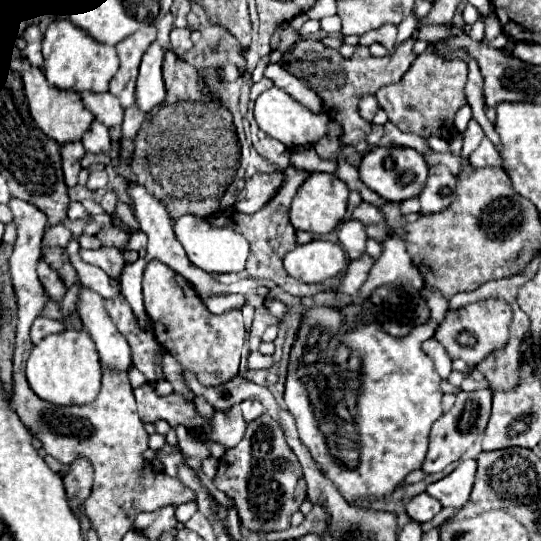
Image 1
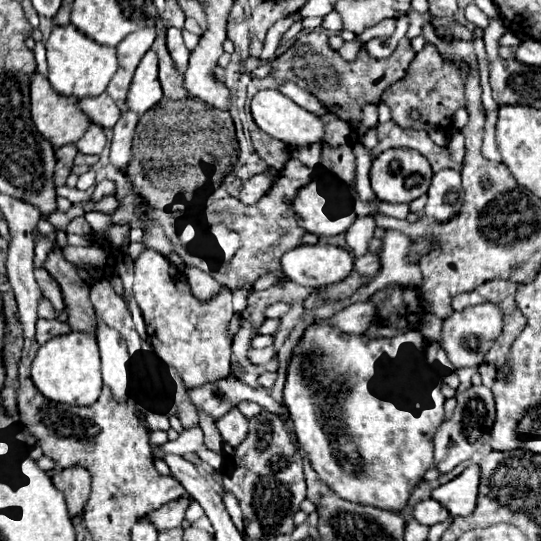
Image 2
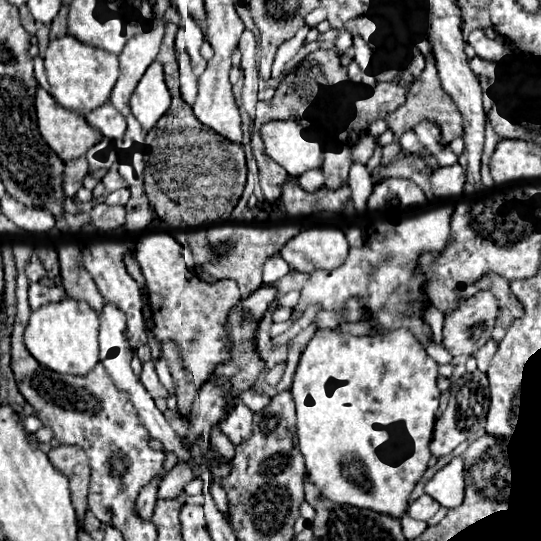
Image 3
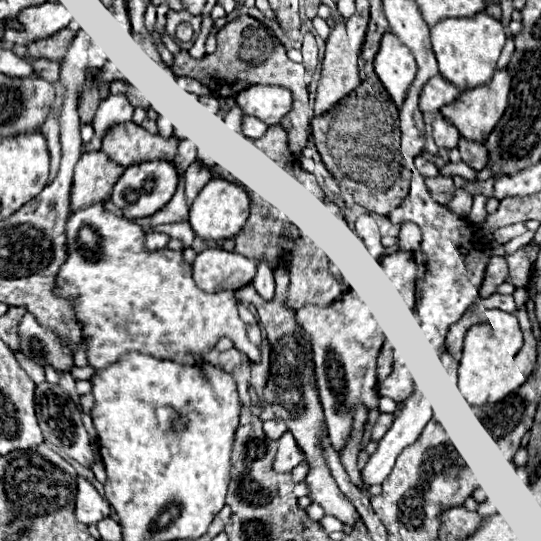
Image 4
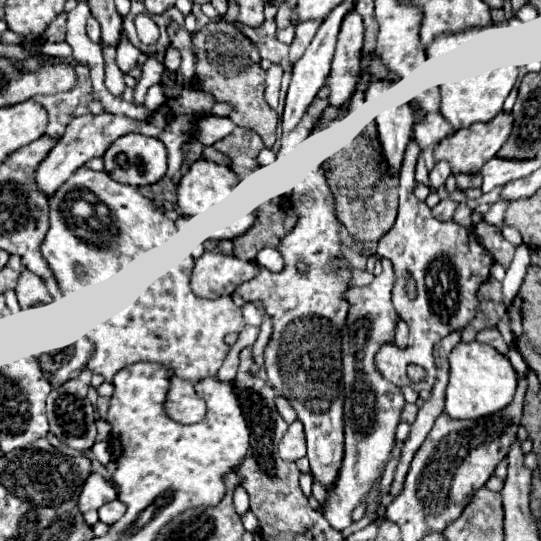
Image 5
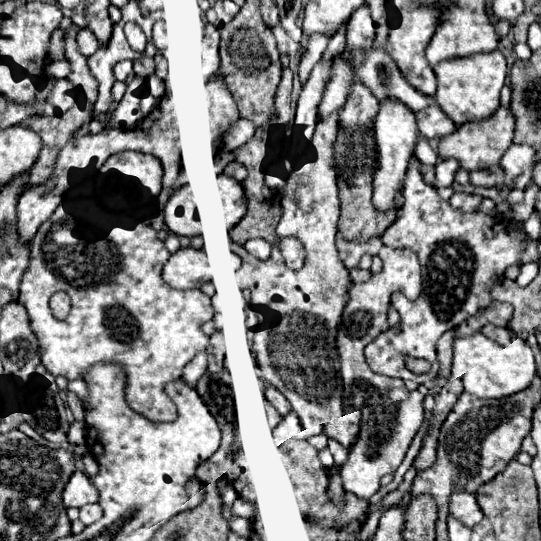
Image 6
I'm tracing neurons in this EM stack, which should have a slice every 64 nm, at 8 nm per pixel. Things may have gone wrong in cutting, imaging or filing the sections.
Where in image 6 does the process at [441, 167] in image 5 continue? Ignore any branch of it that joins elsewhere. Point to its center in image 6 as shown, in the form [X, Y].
[446, 172]

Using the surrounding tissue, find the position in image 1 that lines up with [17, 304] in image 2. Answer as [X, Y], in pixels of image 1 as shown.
[15, 303]

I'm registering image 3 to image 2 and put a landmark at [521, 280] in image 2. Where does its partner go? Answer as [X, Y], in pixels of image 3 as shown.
[517, 271]

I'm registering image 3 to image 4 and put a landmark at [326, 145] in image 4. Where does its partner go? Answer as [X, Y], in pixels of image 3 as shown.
[236, 186]

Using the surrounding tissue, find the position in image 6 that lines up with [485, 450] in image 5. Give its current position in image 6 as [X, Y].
[512, 425]

